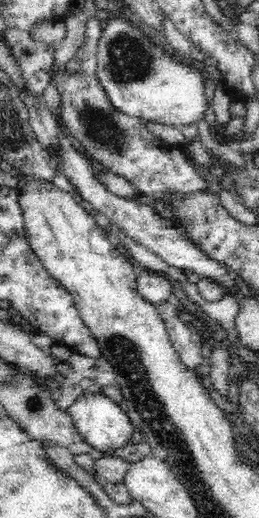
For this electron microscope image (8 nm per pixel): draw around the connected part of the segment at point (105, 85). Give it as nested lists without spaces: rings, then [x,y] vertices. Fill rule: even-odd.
[[[122,18],[108,19],[108,24],[102,29],[98,42],[96,77],[112,106],[125,118],[181,127],[202,120],[210,108],[202,72],[190,64],[174,60],[140,27],[132,26],[129,20]]]

